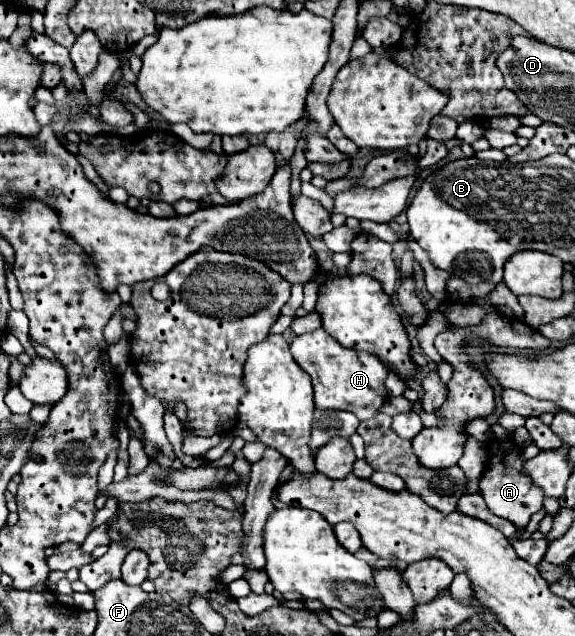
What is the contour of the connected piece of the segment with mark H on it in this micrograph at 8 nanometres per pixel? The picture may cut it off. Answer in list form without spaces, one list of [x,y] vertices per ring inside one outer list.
[[[318,328],[310,334],[296,336],[290,344],[294,360],[304,372],[312,378],[314,388],[314,406],[318,410],[348,410],[358,416],[358,420],[372,418],[382,404],[386,402],[384,380],[388,376],[386,366],[378,362],[372,354],[358,354],[338,344],[324,328]]]

